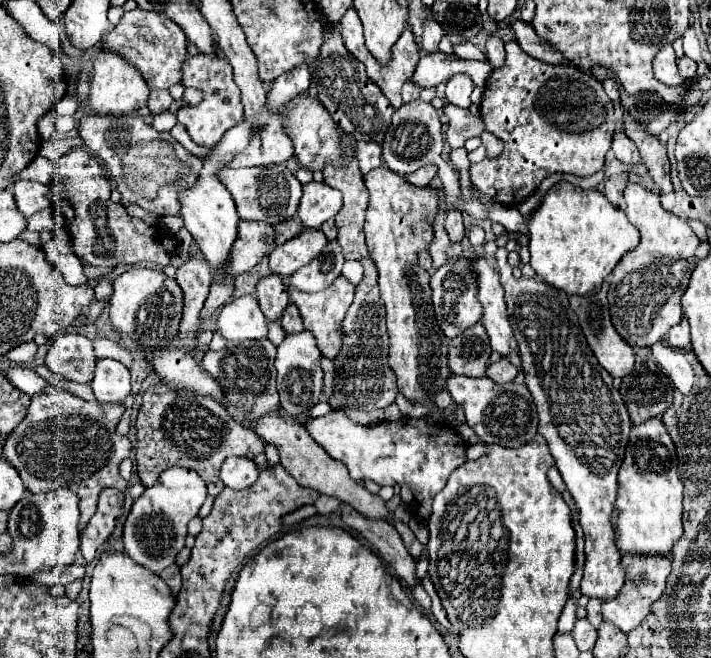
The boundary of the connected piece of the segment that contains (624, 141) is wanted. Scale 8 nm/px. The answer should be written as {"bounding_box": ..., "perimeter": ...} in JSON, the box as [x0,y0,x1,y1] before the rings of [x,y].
{"bounding_box":[612,131,640,163],"perimeter":[[[620,131],[614,133],[612,139],[612,151],[616,155],[616,159],[620,159],[622,163],[640,163],[640,153],[638,147]]]}

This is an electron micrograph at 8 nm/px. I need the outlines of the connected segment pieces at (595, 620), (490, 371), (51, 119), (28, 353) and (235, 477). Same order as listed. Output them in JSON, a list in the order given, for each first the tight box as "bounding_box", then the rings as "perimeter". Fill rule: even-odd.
[{"bounding_box":[586,599,602,627],"perimeter":[[[590,599],[588,605],[586,605],[586,609],[588,609],[588,617],[586,617],[586,619],[588,619],[594,627],[600,627],[600,623],[602,623],[600,605],[602,605],[602,601],[598,601],[598,599]]]},{"bounding_box":[486,357,518,383],"perimeter":[[[502,357],[496,363],[492,363],[486,369],[486,377],[490,377],[496,383],[510,383],[510,381],[514,381],[516,375],[518,375],[518,367],[514,367],[506,357]]]},{"bounding_box":[38,109,58,139],"perimeter":[[[50,109],[48,113],[44,113],[44,115],[40,117],[40,121],[38,121],[38,131],[40,131],[40,135],[42,135],[44,139],[50,139],[50,137],[54,135],[54,131],[56,131],[56,119],[58,119],[56,109]]]},{"bounding_box":[6,341,38,365],"perimeter":[[[30,341],[30,343],[26,343],[26,345],[20,345],[20,347],[16,347],[14,351],[6,353],[6,357],[8,357],[10,361],[14,361],[16,365],[26,365],[26,363],[30,363],[30,361],[34,359],[36,351],[38,351],[36,343],[34,343],[34,341]]]},{"bounding_box":[220,457,258,491],"perimeter":[[[228,457],[220,469],[220,481],[234,491],[242,491],[254,485],[256,477],[258,467],[254,465],[252,459],[246,457]]]}]

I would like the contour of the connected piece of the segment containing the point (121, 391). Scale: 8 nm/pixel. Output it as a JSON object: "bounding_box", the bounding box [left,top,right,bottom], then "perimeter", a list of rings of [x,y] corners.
{"bounding_box":[90,359,132,403],"perimeter":[[[100,359],[90,385],[100,403],[122,403],[132,389],[130,371],[120,361]]]}

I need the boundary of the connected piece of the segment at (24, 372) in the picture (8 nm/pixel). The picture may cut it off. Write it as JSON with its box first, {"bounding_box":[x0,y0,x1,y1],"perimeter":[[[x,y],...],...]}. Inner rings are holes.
{"bounding_box":[6,367,46,395],"perimeter":[[[14,367],[14,369],[6,371],[6,377],[10,379],[10,383],[16,389],[20,389],[20,391],[24,391],[28,395],[38,393],[46,386],[46,381],[38,373],[34,373],[32,369],[28,369],[28,367]]]}

